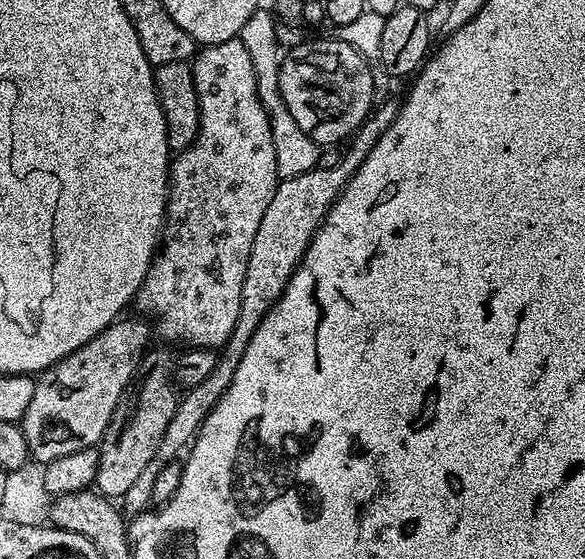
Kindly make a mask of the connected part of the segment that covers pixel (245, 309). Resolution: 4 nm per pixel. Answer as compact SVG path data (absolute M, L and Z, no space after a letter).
M392 98L386 99L385 101L387 102L382 105L380 103L370 111L369 117L365 119L364 124L360 126L350 139L348 143L348 146L350 146L346 150L343 158L335 166L331 168L318 166L312 169L311 172L305 172L301 176L289 177L278 181L275 195L272 196L271 202L263 214L262 223L259 224L259 229L255 234L251 257L248 260L247 273L243 280L243 291L240 296L239 320L236 321L235 328L228 341L225 343L224 347L220 349L216 366L211 370L210 375L203 380L202 384L190 387L178 401L176 414L171 418L167 426L167 431L163 434L161 445L156 449L154 461L158 465L162 466L169 462L174 462L181 456L179 455L181 450L183 449L183 452L192 443L193 438L196 437L197 431L201 428L202 420L209 414L211 407L219 401L223 392L230 386L230 382L234 378L235 369L239 366L243 352L246 351L246 346L250 342L251 335L254 334L255 328L261 323L262 316L281 298L286 284L289 283L290 276L297 269L301 258L309 247L309 242L313 238L314 232L317 231L321 223L323 223L324 218L328 214L328 210L333 206L333 202L338 195L341 194L342 188L346 186L351 176L362 166L363 160L370 155L372 148L379 140L379 136L394 122L399 104L397 100L393 101L391 99Z

